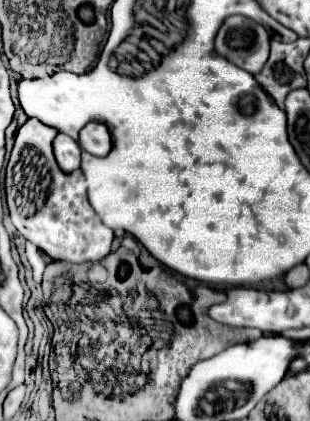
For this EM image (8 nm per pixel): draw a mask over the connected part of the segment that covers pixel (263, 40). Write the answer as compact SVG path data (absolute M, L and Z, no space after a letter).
M229 16L217 32L215 50L235 66L257 74L269 58L269 34L243 16Z

